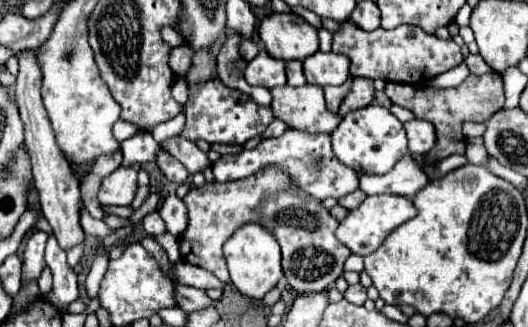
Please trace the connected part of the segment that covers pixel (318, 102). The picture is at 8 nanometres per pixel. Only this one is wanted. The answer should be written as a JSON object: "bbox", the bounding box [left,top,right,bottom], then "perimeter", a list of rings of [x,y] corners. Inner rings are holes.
{"bbox":[271,85,341,134],"perimeter":[[[283,85],[271,89],[271,95],[275,117],[283,119],[291,129],[330,134],[341,121],[341,116],[327,111],[321,87]]]}

